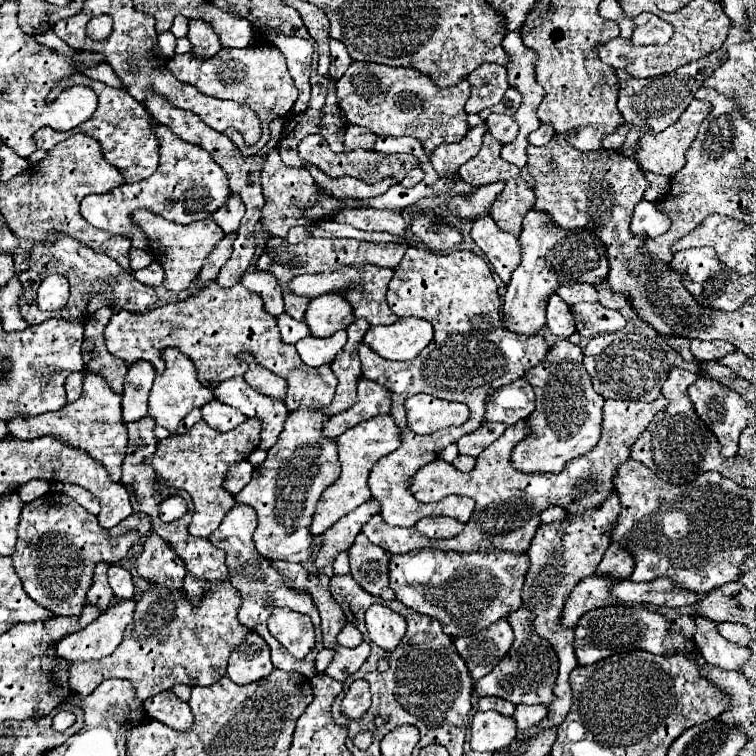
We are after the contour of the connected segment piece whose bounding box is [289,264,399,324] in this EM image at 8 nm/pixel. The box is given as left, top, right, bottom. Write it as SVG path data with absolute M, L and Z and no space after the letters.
M365 264L363 268L347 266L347 268L337 268L335 272L301 274L301 276L295 276L289 280L289 288L297 296L305 296L309 300L317 298L325 292L335 292L351 304L355 318L365 318L369 324L393 324L399 316L391 314L391 308L385 302L385 294L387 294L387 286L389 286L391 278L393 278L391 268L379 268L375 264Z

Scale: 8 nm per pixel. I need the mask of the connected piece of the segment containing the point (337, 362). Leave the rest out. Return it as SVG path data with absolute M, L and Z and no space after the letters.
M355 320L349 328L349 340L343 346L341 354L333 360L333 372L339 380L333 404L321 410L303 408L289 414L285 428L277 440L277 444L267 452L267 458L261 466L253 470L251 482L235 496L237 502L249 504L257 512L257 530L253 534L255 548L261 556L269 560L285 560L285 562L307 562L313 556L313 534L309 530L315 504L321 492L331 486L339 478L339 460L337 460L337 444L327 440L321 432L321 424L349 406L357 402L357 380L361 376L361 362L357 358L357 344L363 340L369 324L365 320Z

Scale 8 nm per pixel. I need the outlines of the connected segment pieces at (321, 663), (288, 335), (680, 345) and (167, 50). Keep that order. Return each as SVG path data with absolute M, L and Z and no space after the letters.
M323 648L323 650L319 652L319 656L317 656L317 662L315 662L317 672L323 672L323 670L327 668L327 664L333 660L333 656L335 656L335 650L333 650L333 648Z
M287 314L277 316L277 328L279 328L279 332L281 332L283 342L287 342L287 344L297 344L301 338L309 336L307 324L305 324L305 322L299 322L299 320L293 320L293 318L287 316Z
M665 336L665 338L667 338L667 342L671 344L671 348L673 348L673 350L677 350L685 360L695 360L695 358L691 356L689 340L687 340L687 338L673 338L673 336Z
M163 32L159 34L159 48L163 50L163 56L173 56L175 54L175 36L171 32Z

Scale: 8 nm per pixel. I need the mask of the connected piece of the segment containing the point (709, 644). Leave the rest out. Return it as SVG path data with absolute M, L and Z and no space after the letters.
M695 618L695 624L697 628L693 638L707 664L713 664L723 670L741 670L743 664L751 658L751 650L725 640L717 632L715 622L707 618Z

